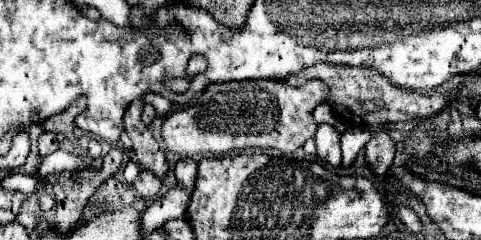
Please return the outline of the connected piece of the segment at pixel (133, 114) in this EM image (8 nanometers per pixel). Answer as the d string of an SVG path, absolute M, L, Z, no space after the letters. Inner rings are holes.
M138 99L130 105L130 109L124 113L124 127L128 137L132 139L132 149L136 153L140 169L152 171L158 177L164 177L168 171L168 163L164 153L160 151L158 141L152 137L150 129L142 123L142 107L144 101Z

